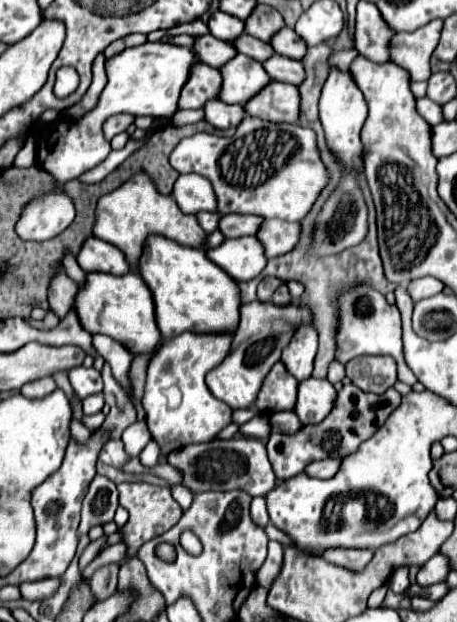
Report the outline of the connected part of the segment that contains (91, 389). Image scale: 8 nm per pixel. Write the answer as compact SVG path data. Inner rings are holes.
M75 367L69 371L71 387L79 397L89 397L91 393L103 391L101 373L95 367Z

